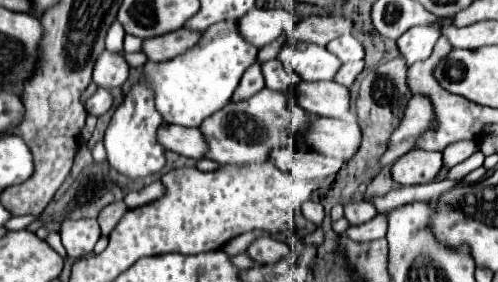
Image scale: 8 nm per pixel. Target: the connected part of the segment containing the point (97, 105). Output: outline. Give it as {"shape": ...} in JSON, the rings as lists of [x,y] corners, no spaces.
{"shape":[[[100,87],[100,89],[86,101],[86,105],[84,105],[86,113],[88,113],[88,115],[94,115],[94,117],[104,115],[110,107],[112,107],[112,95],[110,95],[108,89],[102,89],[102,87]]]}

